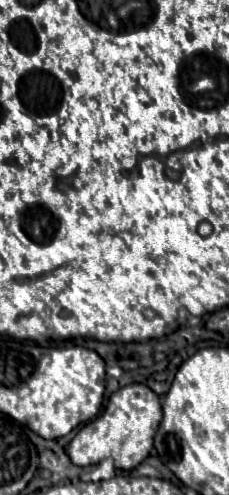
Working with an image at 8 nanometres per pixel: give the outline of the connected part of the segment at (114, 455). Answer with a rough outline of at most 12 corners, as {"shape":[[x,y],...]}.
{"shape":[[128,384],[68,446],[76,466],[112,458],[132,470],[150,454],[162,408]]}

